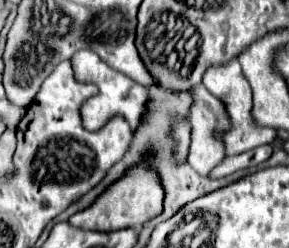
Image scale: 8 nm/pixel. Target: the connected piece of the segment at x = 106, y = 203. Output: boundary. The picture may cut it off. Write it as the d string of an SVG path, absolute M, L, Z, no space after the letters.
M150 154L130 170L126 170L116 182L112 182L88 208L70 216L70 226L84 228L84 230L98 230L98 232L112 232L120 228L140 228L150 218L162 212L164 202L164 186L160 186L160 176L152 170Z

